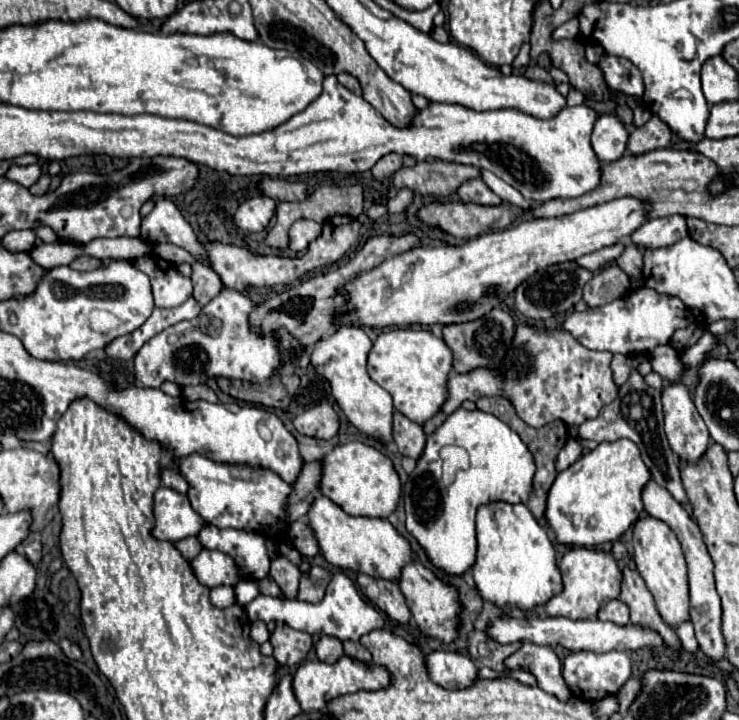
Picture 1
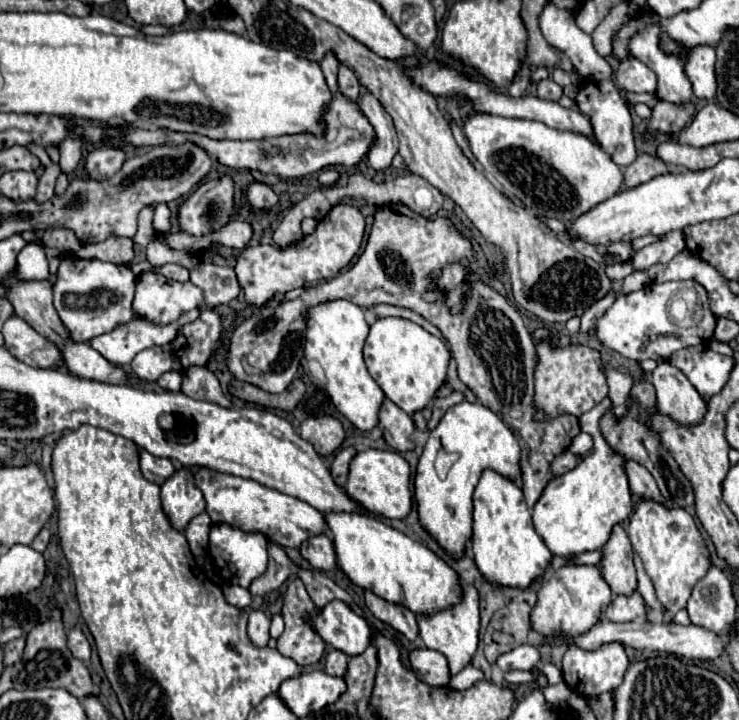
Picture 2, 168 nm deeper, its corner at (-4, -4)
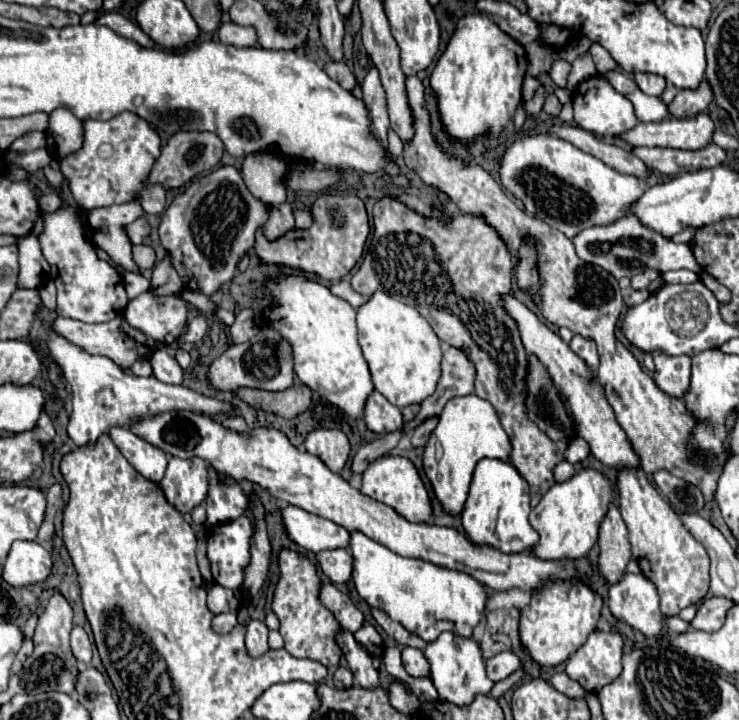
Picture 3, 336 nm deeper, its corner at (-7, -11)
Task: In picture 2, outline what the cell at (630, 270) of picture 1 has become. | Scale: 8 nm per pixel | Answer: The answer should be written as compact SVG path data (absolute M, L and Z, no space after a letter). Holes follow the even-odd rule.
M635 270L635 272L631 272L631 274L625 278L625 282L623 282L623 292L629 294L629 292L635 292L635 290L641 290L641 288L647 286L647 284L649 284L647 272L645 272L645 270Z

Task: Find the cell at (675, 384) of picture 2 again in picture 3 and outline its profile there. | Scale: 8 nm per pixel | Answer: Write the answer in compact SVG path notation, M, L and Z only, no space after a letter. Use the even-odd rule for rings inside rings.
M652 351L656 371L656 385L672 397L682 397L690 385L690 357L688 355L664 355L664 351Z

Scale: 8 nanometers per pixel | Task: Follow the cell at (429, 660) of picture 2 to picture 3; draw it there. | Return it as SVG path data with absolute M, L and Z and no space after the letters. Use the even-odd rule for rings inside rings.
M404 647L402 649L402 665L412 677L428 677L428 661L420 649Z

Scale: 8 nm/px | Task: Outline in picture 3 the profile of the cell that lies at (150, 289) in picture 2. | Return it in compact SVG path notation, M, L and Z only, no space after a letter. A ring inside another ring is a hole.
M146 291L128 303L124 319L156 343L170 345L186 325L186 303L178 295L158 297Z

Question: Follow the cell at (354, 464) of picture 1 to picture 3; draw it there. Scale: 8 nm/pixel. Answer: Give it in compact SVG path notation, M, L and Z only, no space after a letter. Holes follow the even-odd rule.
M388 455L388 457L382 457L382 459L374 461L372 465L368 465L368 469L362 475L362 493L376 499L376 501L390 505L408 521L424 523L424 521L430 521L430 517L432 517L432 505L430 505L428 489L426 489L424 481L420 479L412 461L406 457Z

